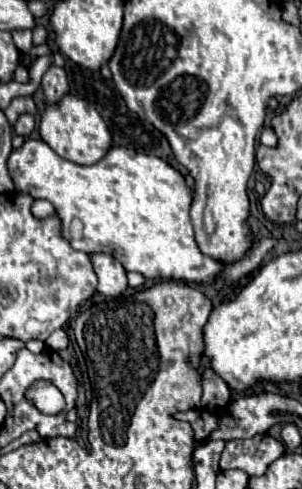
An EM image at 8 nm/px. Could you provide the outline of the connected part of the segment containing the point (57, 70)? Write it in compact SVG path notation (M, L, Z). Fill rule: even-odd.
M49 65L49 69L43 75L41 89L47 95L47 103L57 103L65 93L69 93L67 73L57 65Z

